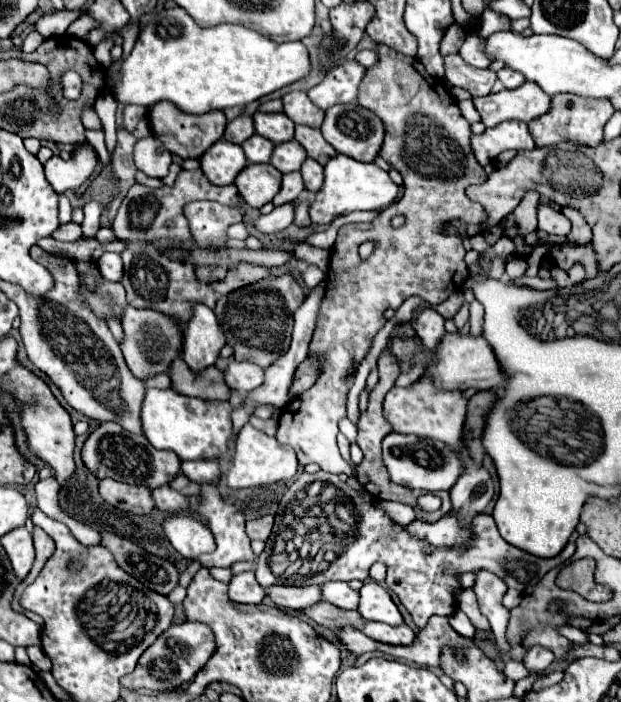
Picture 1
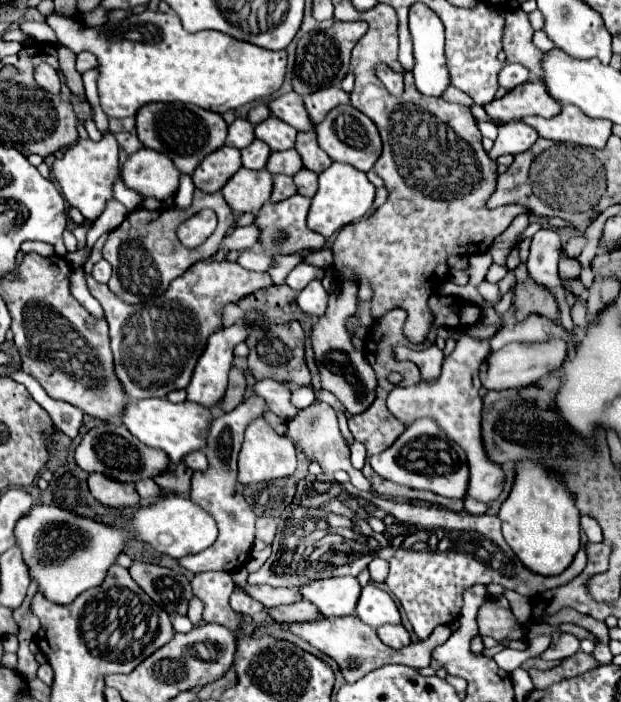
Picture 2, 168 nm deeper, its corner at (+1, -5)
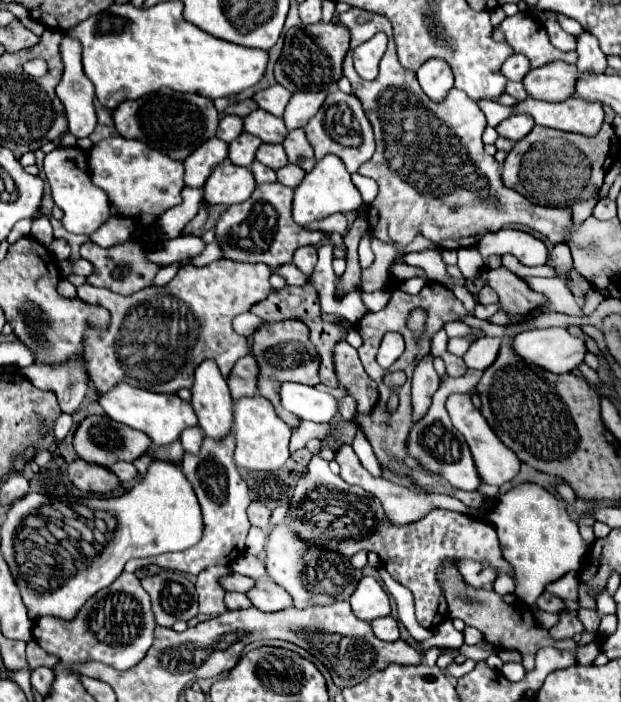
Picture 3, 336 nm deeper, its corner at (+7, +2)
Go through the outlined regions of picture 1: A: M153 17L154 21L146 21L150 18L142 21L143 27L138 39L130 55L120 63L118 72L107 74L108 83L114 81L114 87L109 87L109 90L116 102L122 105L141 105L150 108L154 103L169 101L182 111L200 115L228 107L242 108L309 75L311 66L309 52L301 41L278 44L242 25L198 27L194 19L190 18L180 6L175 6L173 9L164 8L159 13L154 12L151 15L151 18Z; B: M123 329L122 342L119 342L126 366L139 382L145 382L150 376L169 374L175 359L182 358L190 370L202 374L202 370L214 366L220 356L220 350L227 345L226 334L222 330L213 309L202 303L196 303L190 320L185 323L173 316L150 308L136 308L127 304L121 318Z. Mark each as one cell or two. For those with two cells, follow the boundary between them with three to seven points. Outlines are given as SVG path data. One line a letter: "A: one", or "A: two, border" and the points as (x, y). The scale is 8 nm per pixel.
A: one
B: two, border (186, 323), (182, 329), (181, 357)

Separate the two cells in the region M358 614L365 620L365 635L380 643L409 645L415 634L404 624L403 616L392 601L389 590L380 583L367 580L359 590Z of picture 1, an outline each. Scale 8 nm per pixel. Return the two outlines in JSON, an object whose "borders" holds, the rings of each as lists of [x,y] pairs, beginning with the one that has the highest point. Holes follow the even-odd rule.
{"borders":[[[[367,580],[360,588],[359,594],[360,602],[357,611],[365,622],[375,621],[391,626],[404,624],[403,616],[392,601],[389,590],[380,583]]],[[[375,621],[365,622],[362,628],[365,635],[380,643],[389,645],[409,645],[414,641],[415,634],[408,625],[387,625]]]]}

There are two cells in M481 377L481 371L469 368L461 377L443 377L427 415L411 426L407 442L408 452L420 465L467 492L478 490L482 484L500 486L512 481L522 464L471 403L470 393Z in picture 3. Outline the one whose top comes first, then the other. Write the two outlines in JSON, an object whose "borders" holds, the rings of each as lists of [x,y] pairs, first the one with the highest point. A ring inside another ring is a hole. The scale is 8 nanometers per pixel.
{"borders":[[[[469,368],[461,377],[443,377],[437,392],[432,397],[427,415],[411,426],[407,442],[408,452],[410,452],[411,457],[419,461],[420,465],[424,465],[432,473],[441,475],[453,487],[467,492],[478,490],[484,482],[477,471],[475,460],[464,435],[457,431],[451,422],[445,408],[445,402],[451,394],[472,393],[481,377],[481,371]]],[[[470,393],[451,394],[445,402],[445,408],[449,414],[452,424],[457,431],[464,435],[469,450],[475,460],[475,466],[484,484],[500,486],[510,482],[519,473],[522,461],[520,461],[509,447],[503,444],[503,441],[497,437],[495,431],[489,427],[489,424],[481,415],[480,411],[475,409],[471,403]]]]}

